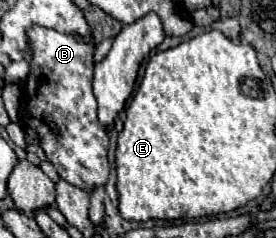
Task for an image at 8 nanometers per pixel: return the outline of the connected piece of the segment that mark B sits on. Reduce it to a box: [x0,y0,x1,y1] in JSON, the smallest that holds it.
[22,26,110,194]

